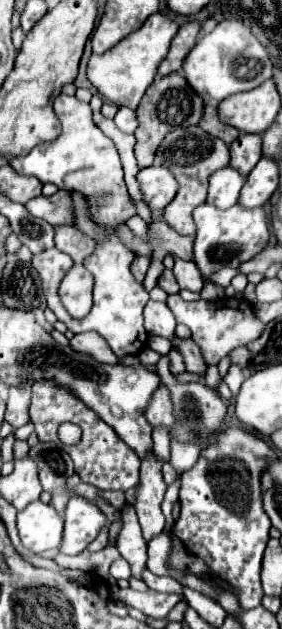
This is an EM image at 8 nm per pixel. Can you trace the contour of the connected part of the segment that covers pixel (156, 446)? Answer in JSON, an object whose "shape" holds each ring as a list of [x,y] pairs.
{"shape":[[[164,426],[154,428],[152,431],[153,451],[158,458],[169,462],[170,458],[170,437]]]}

